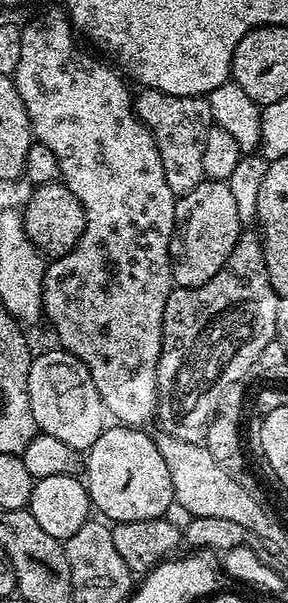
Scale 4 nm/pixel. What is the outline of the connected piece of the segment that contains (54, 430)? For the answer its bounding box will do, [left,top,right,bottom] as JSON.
[29,352,109,453]

